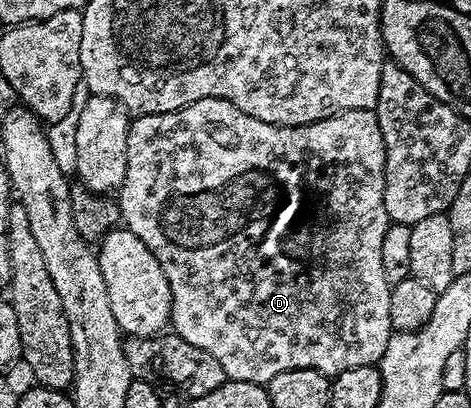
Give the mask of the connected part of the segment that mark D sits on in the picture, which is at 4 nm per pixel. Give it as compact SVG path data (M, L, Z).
M209 96L200 102L192 102L175 112L161 112L160 114L140 116L130 120L128 150L126 151L126 173L124 174L122 187L117 189L116 199L118 201L121 223L129 228L132 234L136 234L136 238L140 238L140 242L144 242L144 246L148 246L148 250L152 250L156 262L160 262L160 270L164 270L164 278L168 278L168 286L170 287L170 324L172 325L173 335L178 340L192 342L192 346L200 346L200 350L205 350L207 354L212 354L212 358L216 358L216 362L220 362L220 366L224 366L224 374L229 379L256 382L265 386L269 384L272 378L276 378L276 374L284 374L284 370L311 368L333 378L344 370L352 370L356 366L364 366L365 364L377 365L381 361L392 335L392 318L388 314L390 284L384 278L384 270L380 266L380 246L384 242L384 230L392 223L390 215L386 213L386 207L384 206L385 173L386 147L384 146L384 138L380 134L380 122L375 109L348 110L347 112L342 112L339 116L329 116L311 124L297 124L291 128L285 128L282 124L260 122L260 118L252 118L248 114L244 114L244 110L232 106L232 102L217 100Z

